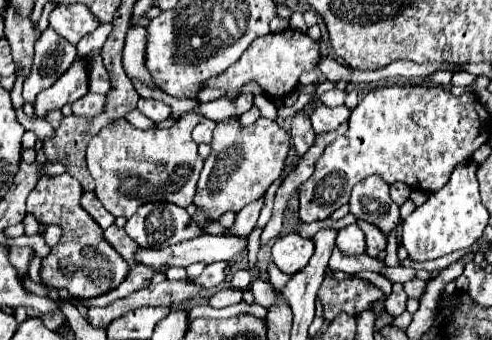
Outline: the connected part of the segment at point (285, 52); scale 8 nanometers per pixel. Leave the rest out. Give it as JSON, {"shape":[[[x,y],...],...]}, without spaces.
{"shape":[[[285,29],[285,31],[279,31],[279,33],[267,33],[259,39],[255,39],[237,63],[233,63],[227,71],[215,75],[215,79],[207,79],[207,83],[203,83],[203,87],[223,89],[225,97],[233,101],[241,93],[241,87],[245,83],[255,81],[263,89],[265,97],[285,99],[299,85],[301,73],[315,69],[319,59],[321,59],[319,43],[315,39],[311,39],[309,35],[299,33],[295,29]]]}

